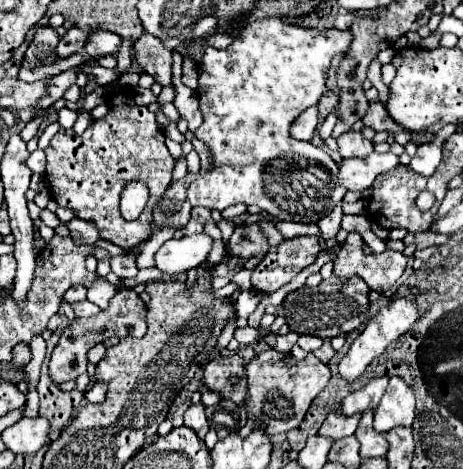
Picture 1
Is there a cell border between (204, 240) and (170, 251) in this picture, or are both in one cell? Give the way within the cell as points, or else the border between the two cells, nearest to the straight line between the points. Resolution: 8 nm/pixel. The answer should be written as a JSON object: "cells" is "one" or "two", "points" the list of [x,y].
{"cells":"one","points":[[187,249]]}

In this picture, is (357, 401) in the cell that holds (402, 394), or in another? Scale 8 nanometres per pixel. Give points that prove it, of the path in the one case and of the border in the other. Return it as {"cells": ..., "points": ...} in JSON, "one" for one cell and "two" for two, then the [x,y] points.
{"cells":"two","points":[[374,411],[379,405],[383,394],[385,394],[389,377]]}

